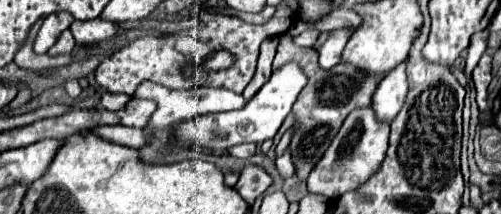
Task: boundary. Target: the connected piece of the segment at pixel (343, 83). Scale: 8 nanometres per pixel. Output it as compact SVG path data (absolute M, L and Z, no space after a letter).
M290 33L280 37L278 53L274 57L274 69L278 69L278 65L284 65L286 61L296 61L302 67L302 71L308 75L308 85L302 89L302 93L300 93L300 97L292 109L292 113L296 115L296 133L294 133L292 143L290 143L296 173L300 179L306 179L310 169L316 165L316 161L320 161L322 147L328 147L330 137L334 137L338 133L338 121L336 119L344 119L356 107L370 105L372 95L374 95L378 83L382 81L382 75L366 73L366 71L362 71L350 63L340 63L334 69L324 71L318 65L318 53L310 47L298 47L292 41Z

